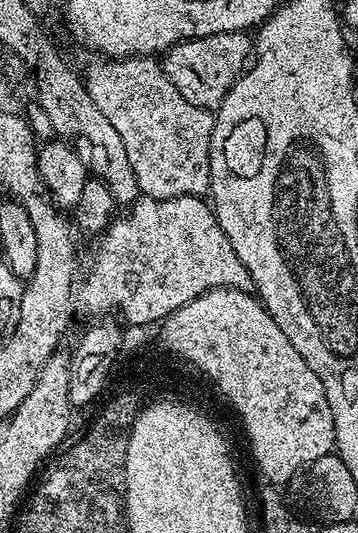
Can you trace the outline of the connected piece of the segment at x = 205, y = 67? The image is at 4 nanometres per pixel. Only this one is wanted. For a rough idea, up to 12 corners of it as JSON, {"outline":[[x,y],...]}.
{"outline":[[244,32],[188,38],[162,65],[170,84],[216,111],[244,73]]}

